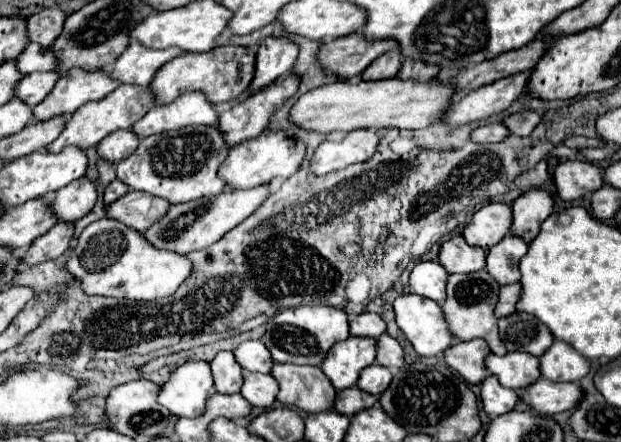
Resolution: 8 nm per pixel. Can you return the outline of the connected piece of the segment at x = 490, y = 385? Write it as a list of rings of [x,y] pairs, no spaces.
[[[489,375],[483,383],[481,383],[481,403],[483,403],[483,411],[491,417],[509,413],[515,403],[517,403],[517,395],[513,389],[503,387],[495,375]]]

